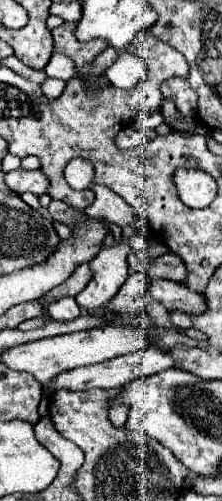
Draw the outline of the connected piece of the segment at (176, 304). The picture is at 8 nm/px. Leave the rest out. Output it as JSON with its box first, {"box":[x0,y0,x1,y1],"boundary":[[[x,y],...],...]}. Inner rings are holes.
{"box":[149,279,205,315],"boundary":[[[151,279],[149,295],[163,303],[167,311],[183,311],[187,315],[205,311],[205,301],[201,293],[193,293],[185,287],[185,283],[169,281],[169,279]]]}

